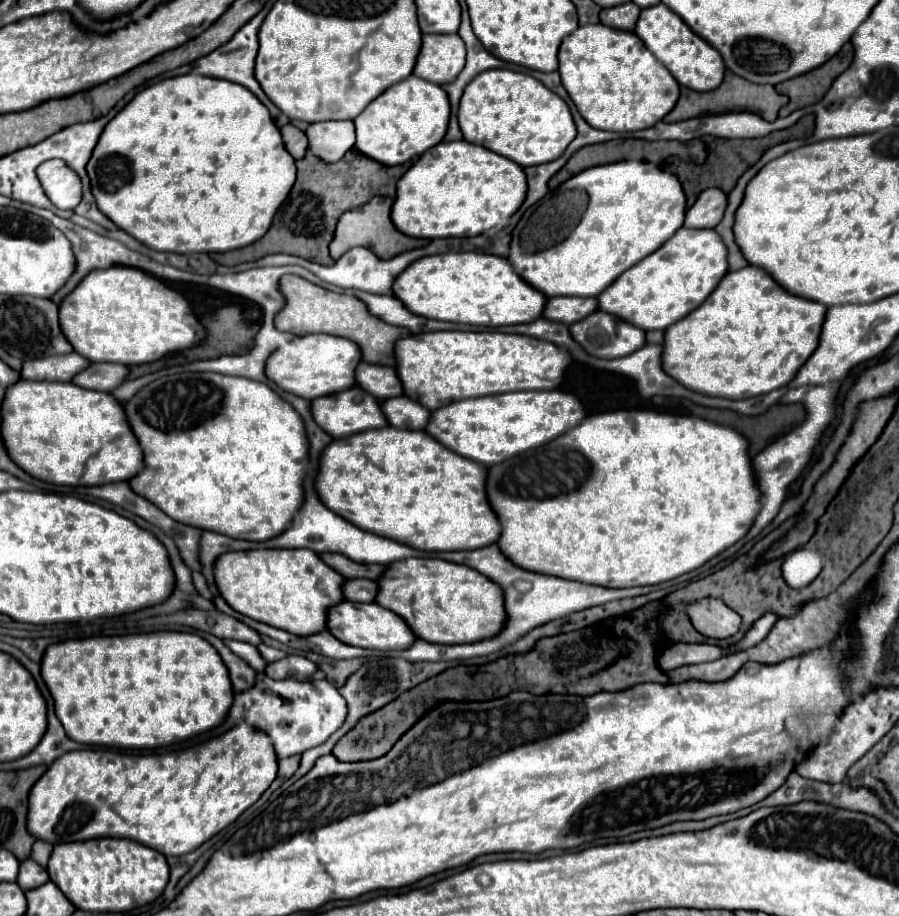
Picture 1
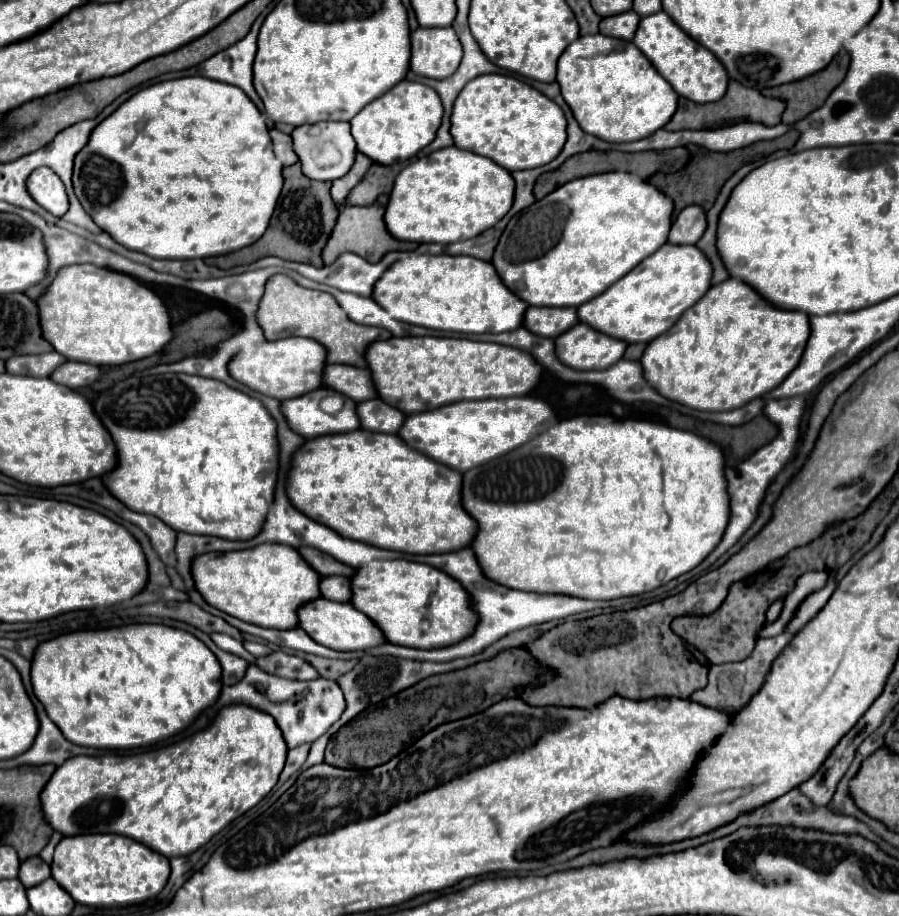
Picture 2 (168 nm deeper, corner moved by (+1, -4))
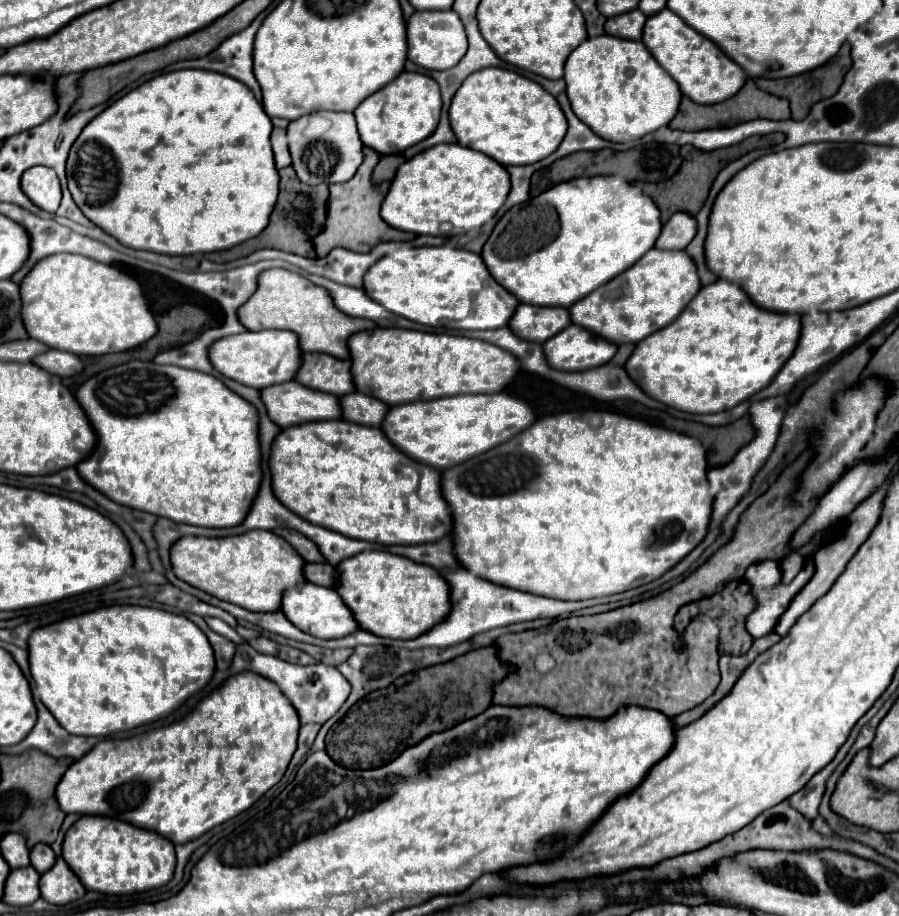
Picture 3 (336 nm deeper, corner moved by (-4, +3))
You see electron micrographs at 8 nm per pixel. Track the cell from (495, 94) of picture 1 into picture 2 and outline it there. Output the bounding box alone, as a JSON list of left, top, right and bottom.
[451,74,567,172]

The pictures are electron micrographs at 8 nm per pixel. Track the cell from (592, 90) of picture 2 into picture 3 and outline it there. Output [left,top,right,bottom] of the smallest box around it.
[564,35,682,143]

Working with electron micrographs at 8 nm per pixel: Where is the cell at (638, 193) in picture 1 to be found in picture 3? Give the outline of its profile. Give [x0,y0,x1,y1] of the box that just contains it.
[482,175,662,307]

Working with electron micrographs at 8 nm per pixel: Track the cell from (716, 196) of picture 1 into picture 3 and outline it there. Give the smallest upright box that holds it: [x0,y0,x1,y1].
[656,213,698,249]

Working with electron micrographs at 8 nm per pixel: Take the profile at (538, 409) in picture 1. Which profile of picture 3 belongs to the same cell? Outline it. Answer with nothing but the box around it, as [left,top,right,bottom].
[382,393,538,469]

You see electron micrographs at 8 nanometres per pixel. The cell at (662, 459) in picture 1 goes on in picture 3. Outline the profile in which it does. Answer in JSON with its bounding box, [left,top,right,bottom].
[442,409,714,599]

